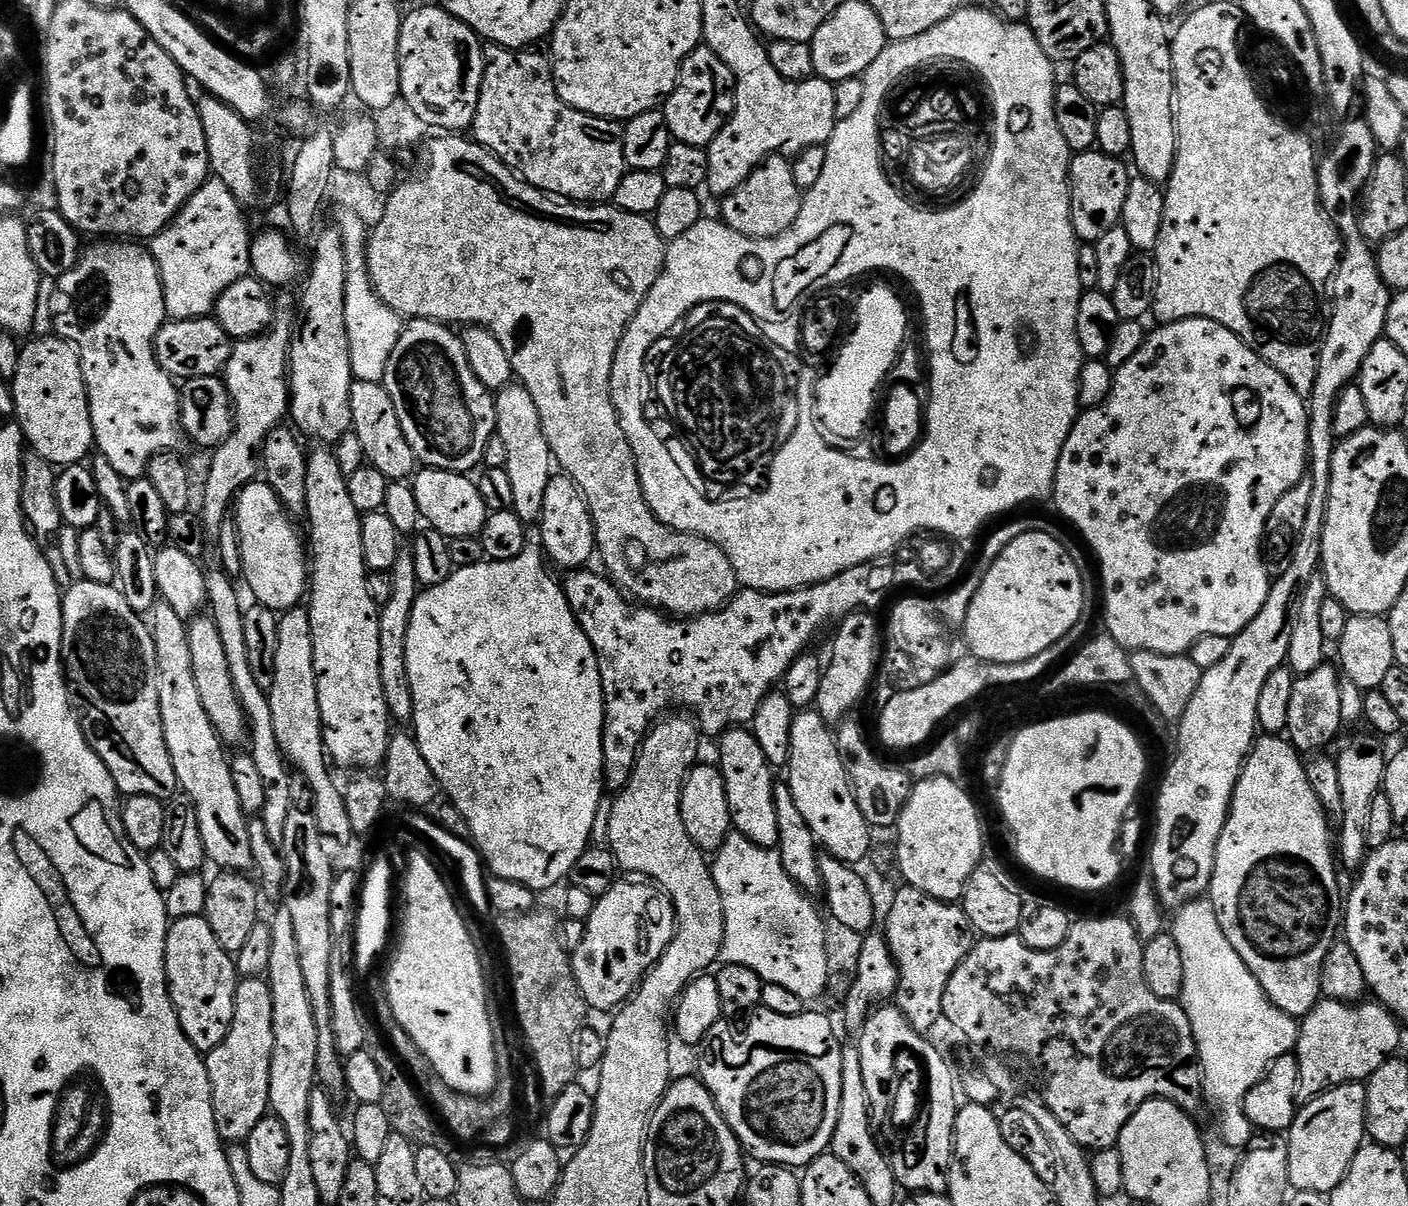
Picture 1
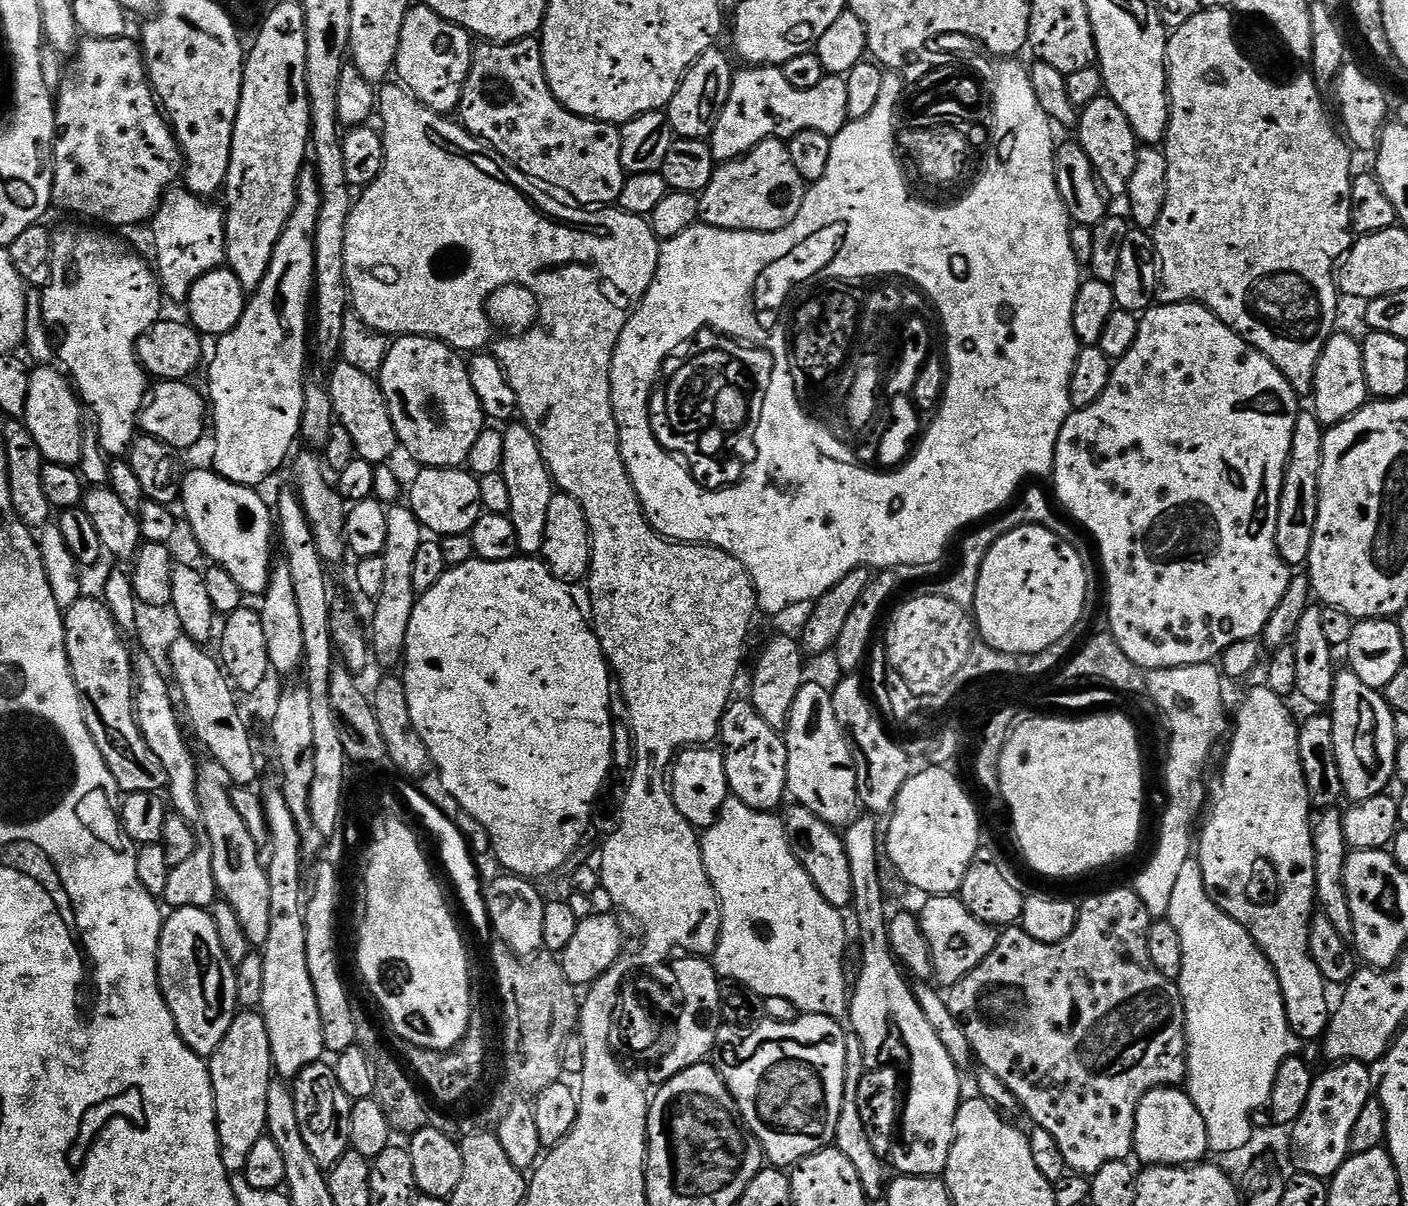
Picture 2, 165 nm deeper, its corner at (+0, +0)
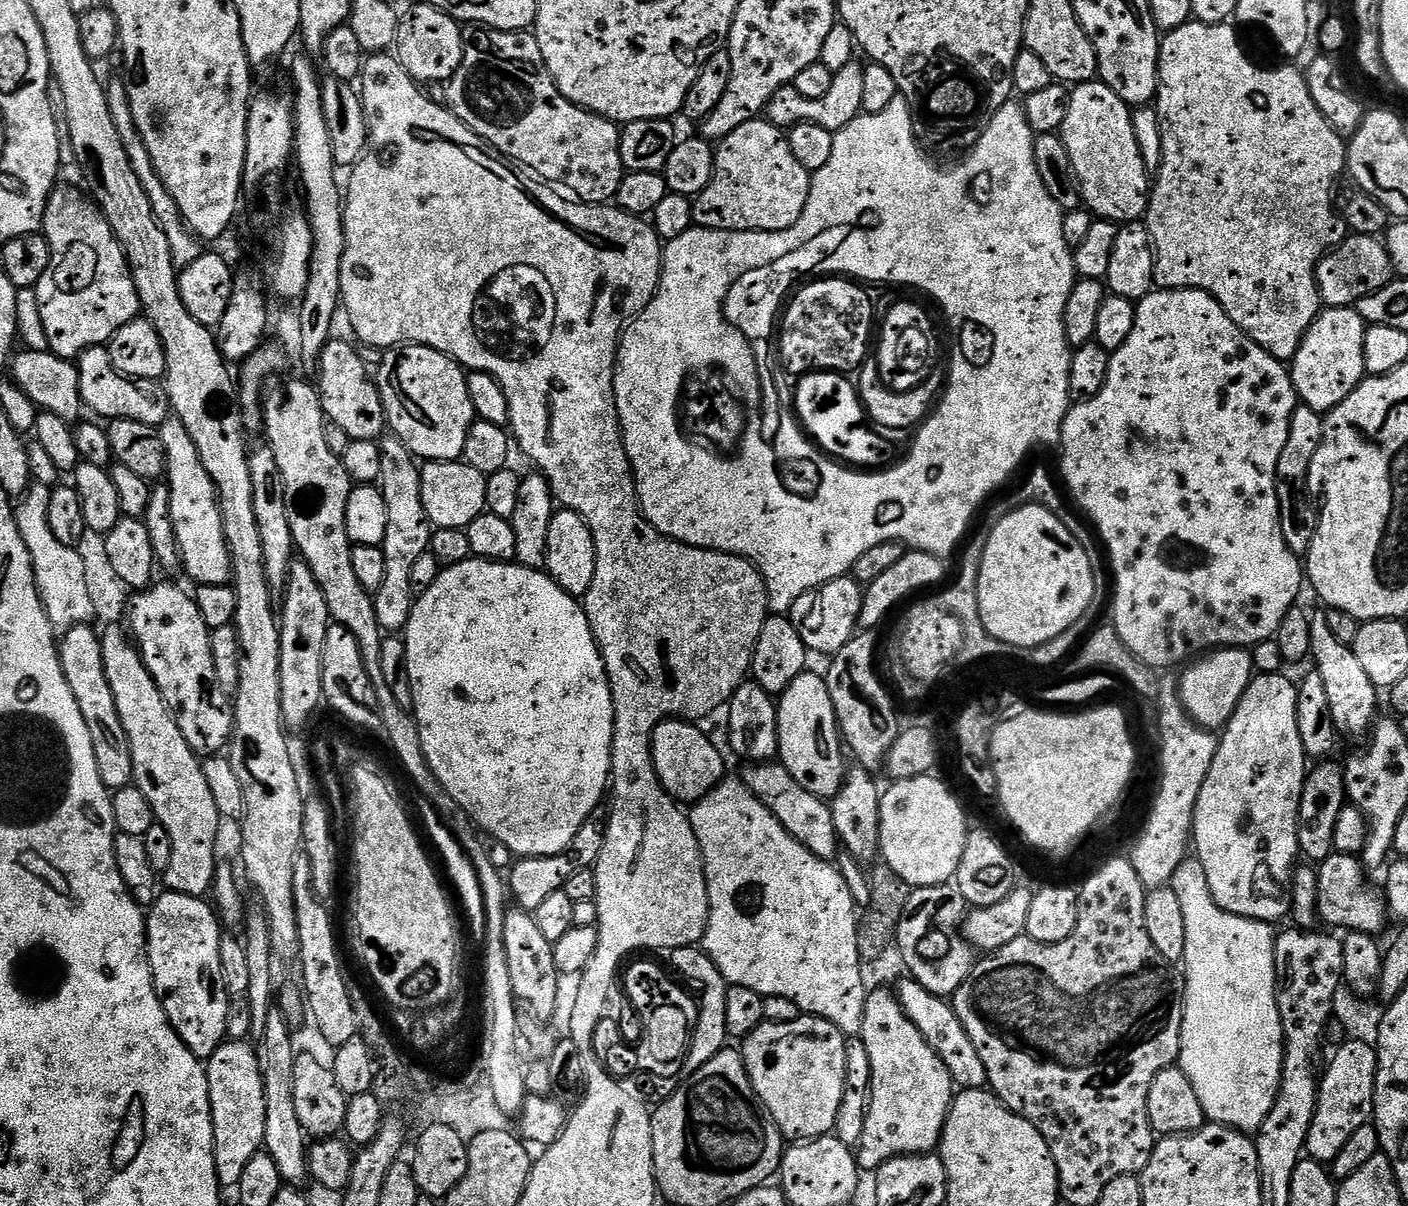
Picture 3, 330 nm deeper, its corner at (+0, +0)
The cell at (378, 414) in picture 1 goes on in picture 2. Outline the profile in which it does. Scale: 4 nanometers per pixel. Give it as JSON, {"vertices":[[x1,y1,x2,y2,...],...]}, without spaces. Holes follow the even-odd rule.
{"vertices":[[343,362,337,363,336,366,332,377,326,380,326,387,332,399,338,423,350,434,359,459,377,466,387,465,391,461,388,459,395,454,396,448,398,452,398,441,388,403,377,377,358,370,358,366,350,366]]}

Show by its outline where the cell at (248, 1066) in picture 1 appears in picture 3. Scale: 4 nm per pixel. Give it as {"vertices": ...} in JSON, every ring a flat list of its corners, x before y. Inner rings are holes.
{"vertices":[[228,1040,221,1044,220,1049,207,1057,206,1071,208,1073,208,1093,212,1107,212,1125,216,1139,216,1173,220,1179,220,1187,224,1190,235,1189,242,1178,242,1170,246,1170,246,1162,254,1158,256,1152,264,1146,266,1134,266,1090,264,1075,260,1069,260,1057,251,1043,242,1040]]}

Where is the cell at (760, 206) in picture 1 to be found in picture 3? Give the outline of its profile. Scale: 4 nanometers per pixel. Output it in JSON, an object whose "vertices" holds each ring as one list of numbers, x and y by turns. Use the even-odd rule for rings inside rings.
{"vertices":[[757,118,738,126,734,134,715,145,710,186,692,200,692,222,697,228,723,232,777,232,802,218,810,198,812,177,794,158,785,129]]}

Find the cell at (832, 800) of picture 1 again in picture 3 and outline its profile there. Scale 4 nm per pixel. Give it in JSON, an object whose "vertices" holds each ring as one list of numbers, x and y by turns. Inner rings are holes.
{"vertices":[[808,671,794,678,788,689,779,693,776,721,780,739,778,760,786,770,790,770,790,774,794,774,794,782,819,800,836,796,844,784,846,752,842,747,840,726,836,722,827,679]]}

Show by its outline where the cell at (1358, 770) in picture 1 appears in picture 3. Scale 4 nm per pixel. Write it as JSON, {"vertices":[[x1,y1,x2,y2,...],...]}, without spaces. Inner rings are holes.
{"vertices":[[1323,614,1313,615,1310,626,1310,653,1311,659,1316,659,1315,671,1319,672,1322,682,1326,682,1326,695,1330,701,1330,710,1336,723,1337,729,1348,736,1367,737,1371,733,1377,719,1376,696,1378,690,1370,682,1366,675,1366,670,1362,670,1362,665,1354,654,1352,645,1338,642,1334,634,1330,631,1330,626,1326,626,1326,618]]}

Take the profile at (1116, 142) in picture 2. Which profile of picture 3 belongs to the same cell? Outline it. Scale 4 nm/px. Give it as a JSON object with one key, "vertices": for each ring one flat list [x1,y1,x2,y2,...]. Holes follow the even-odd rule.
{"vertices":[[1089,82,1071,89,1062,139,1080,183,1083,207,1093,217,1113,222,1136,222,1147,213,1150,173,1144,165,1142,150,1138,150,1138,138,1134,138,1129,105,1118,98,1110,86]]}

